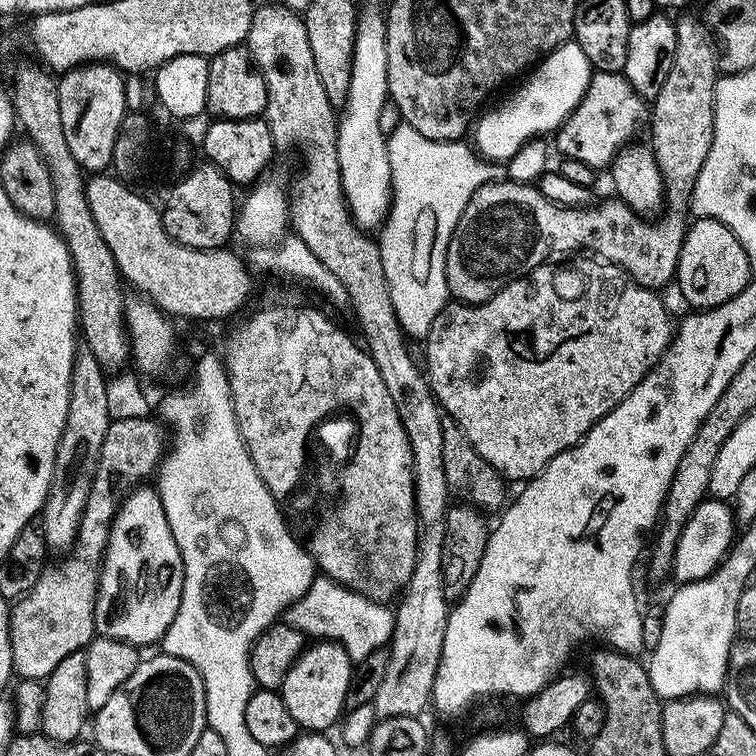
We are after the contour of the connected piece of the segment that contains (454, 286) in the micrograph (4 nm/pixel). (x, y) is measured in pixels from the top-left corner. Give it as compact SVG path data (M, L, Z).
M686 15L675 21L678 46L674 46L674 62L666 82L662 82L662 90L658 90L650 104L650 147L664 179L667 211L655 222L649 222L615 198L591 206L561 206L545 198L539 187L497 178L473 194L448 243L444 274L453 301L486 302L510 281L535 273L539 264L549 258L563 252L580 252L583 248L601 252L604 255L601 257L624 269L643 288L661 290L673 283L686 229L680 211L689 207L694 182L712 149L714 90L718 79L718 52L708 25L699 15Z

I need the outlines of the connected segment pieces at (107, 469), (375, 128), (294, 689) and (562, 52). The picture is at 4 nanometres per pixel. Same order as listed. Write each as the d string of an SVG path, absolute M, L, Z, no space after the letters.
M148 416L122 418L112 420L106 430L100 452L95 458L95 468L89 486L89 497L86 498L85 509L82 510L79 532L76 541L67 549L65 560L56 565L45 567L44 573L34 582L34 586L26 595L11 605L8 613L8 629L10 630L10 646L12 647L12 671L17 677L26 680L47 680L48 675L70 654L84 650L97 635L96 619L96 586L100 581L100 561L104 559L104 551L108 545L108 535L120 501L133 488L143 485L148 475L157 471L158 465L166 451L166 432L159 419Z
M368 12L356 22L356 38L352 46L352 77L348 98L338 116L336 153L340 171L340 188L353 224L361 230L379 229L392 202L392 179L386 133L380 128L380 114L389 103L388 26L383 15Z
M328 639L312 643L305 647L300 657L290 666L278 691L296 725L320 734L328 730L324 728L330 727L336 719L337 723L345 715L346 690L353 674L354 663L340 644Z
M575 42L558 46L511 89L513 92L501 104L493 103L479 113L474 124L475 151L485 161L507 162L532 140L547 137L547 132L555 133L578 106L586 86L592 80L593 71L586 54L582 54Z

